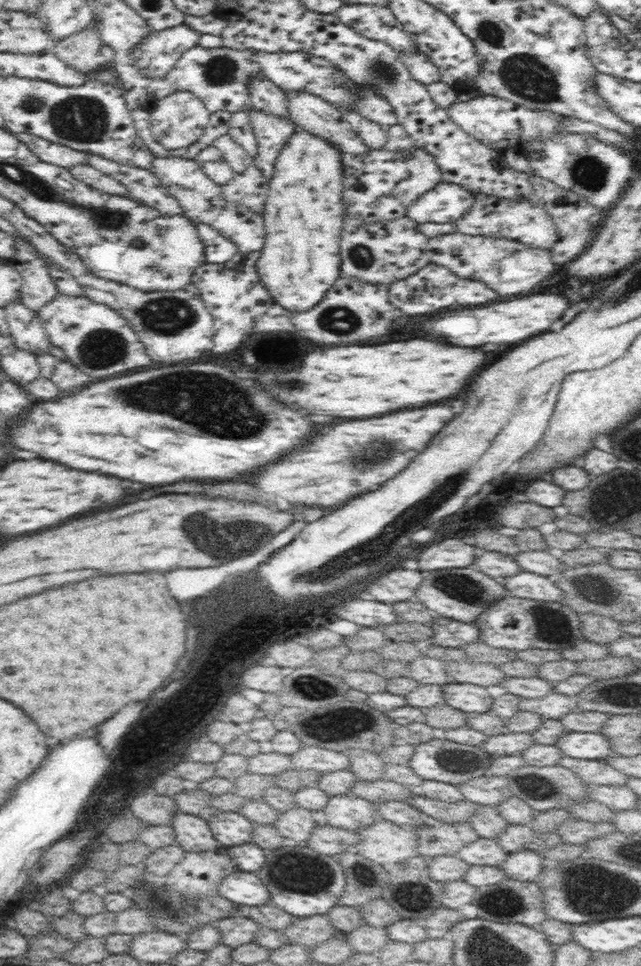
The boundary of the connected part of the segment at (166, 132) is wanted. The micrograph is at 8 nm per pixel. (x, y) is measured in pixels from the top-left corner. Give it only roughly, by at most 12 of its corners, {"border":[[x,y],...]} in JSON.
{"border":[[190,92],[152,112],[154,140],[168,150],[201,137],[211,114]]}

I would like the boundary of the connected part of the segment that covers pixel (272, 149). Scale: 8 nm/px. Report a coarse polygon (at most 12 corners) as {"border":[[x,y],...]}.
{"border":[[244,106],[252,116],[257,155],[251,169],[270,178],[276,154],[296,131],[291,119]]}

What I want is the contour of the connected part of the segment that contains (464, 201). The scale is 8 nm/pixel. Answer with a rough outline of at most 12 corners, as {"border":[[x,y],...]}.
{"border":[[440,182],[419,196],[406,216],[452,223],[469,211],[475,194]]}

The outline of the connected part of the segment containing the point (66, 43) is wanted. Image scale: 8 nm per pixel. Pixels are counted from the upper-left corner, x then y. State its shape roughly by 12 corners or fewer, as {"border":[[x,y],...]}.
{"border":[[97,25],[56,41],[52,52],[88,73],[102,45]]}

